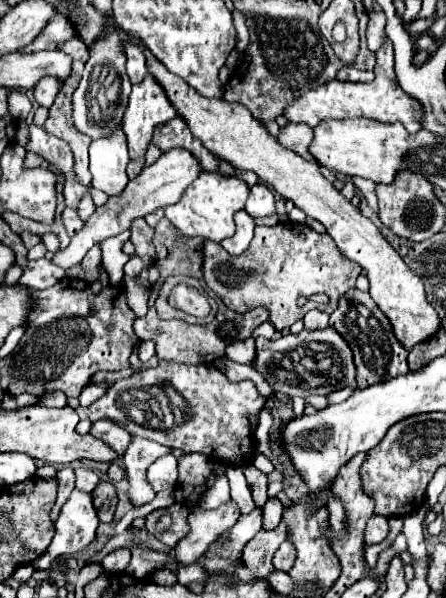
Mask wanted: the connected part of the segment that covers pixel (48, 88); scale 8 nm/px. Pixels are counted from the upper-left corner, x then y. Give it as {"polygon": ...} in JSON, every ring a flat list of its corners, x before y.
{"polygon":[[45,76,45,78,41,78,41,80,35,84,33,96,35,96,35,100,39,102,39,106,49,108,49,106,53,104,53,100,57,98,61,86,63,86,63,82,61,82,59,78,55,78,55,76]]}

